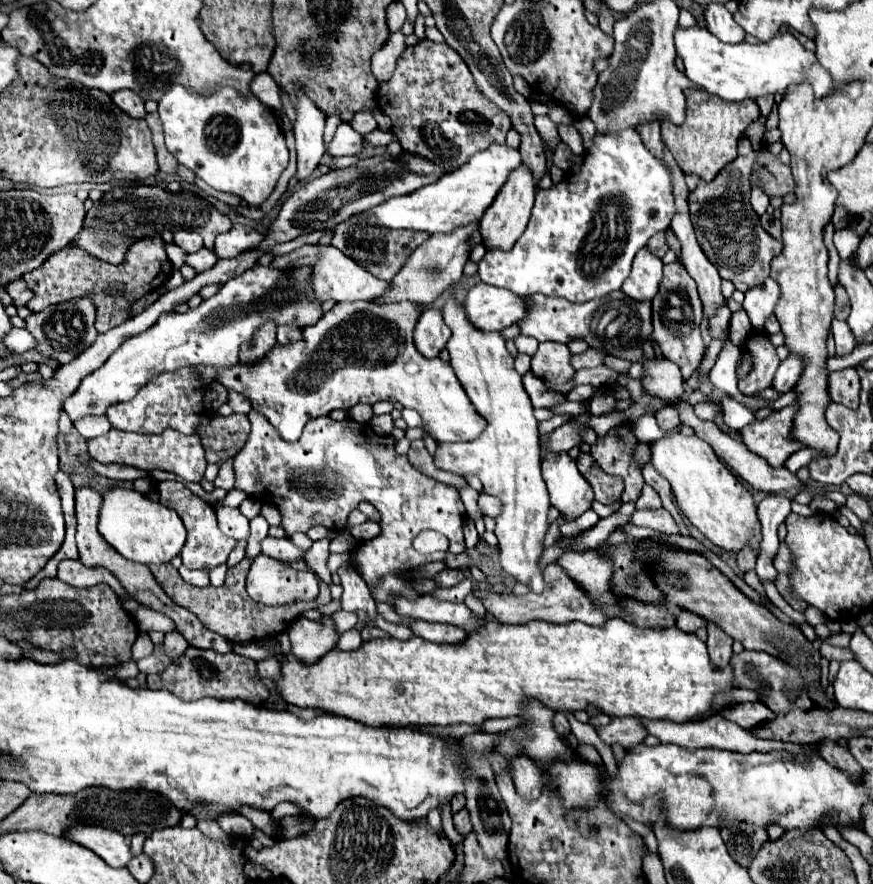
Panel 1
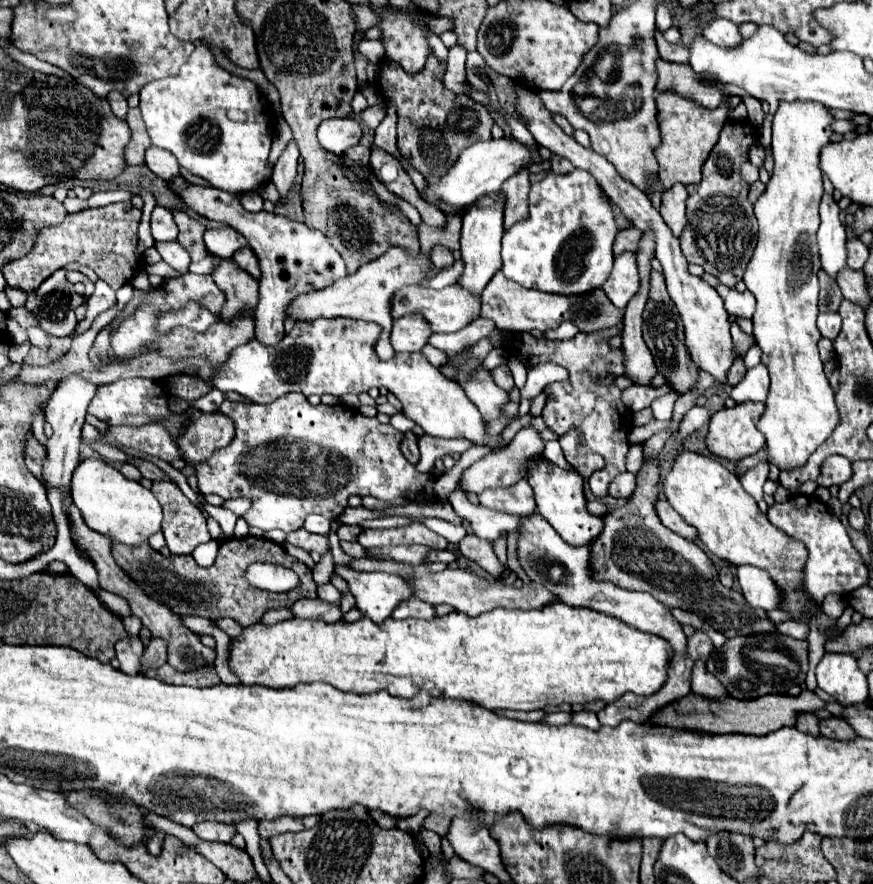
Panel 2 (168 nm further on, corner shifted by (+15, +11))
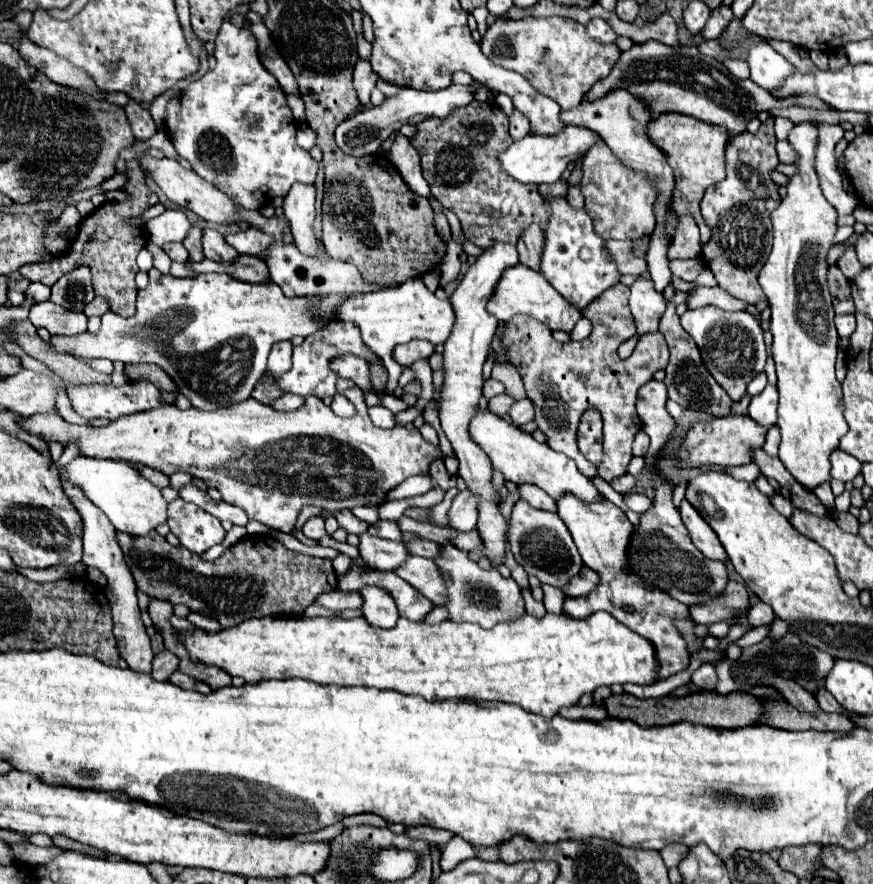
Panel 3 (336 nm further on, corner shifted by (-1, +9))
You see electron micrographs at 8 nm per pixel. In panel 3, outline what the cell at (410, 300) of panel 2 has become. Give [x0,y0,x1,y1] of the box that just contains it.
[336,278,454,392]

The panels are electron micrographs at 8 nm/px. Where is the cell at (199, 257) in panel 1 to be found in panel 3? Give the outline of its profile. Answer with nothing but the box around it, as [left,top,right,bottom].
[162,242,188,262]

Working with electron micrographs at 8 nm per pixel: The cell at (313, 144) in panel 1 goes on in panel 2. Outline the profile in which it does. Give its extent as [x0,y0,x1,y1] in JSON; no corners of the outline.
[272,140,300,198]

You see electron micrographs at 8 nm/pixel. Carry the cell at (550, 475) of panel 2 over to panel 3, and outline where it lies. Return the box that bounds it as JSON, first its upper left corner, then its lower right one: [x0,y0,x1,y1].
[558,494,690,680]

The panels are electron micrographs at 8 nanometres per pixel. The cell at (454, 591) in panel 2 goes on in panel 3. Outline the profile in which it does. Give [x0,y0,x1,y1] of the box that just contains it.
[394,556,446,606]

